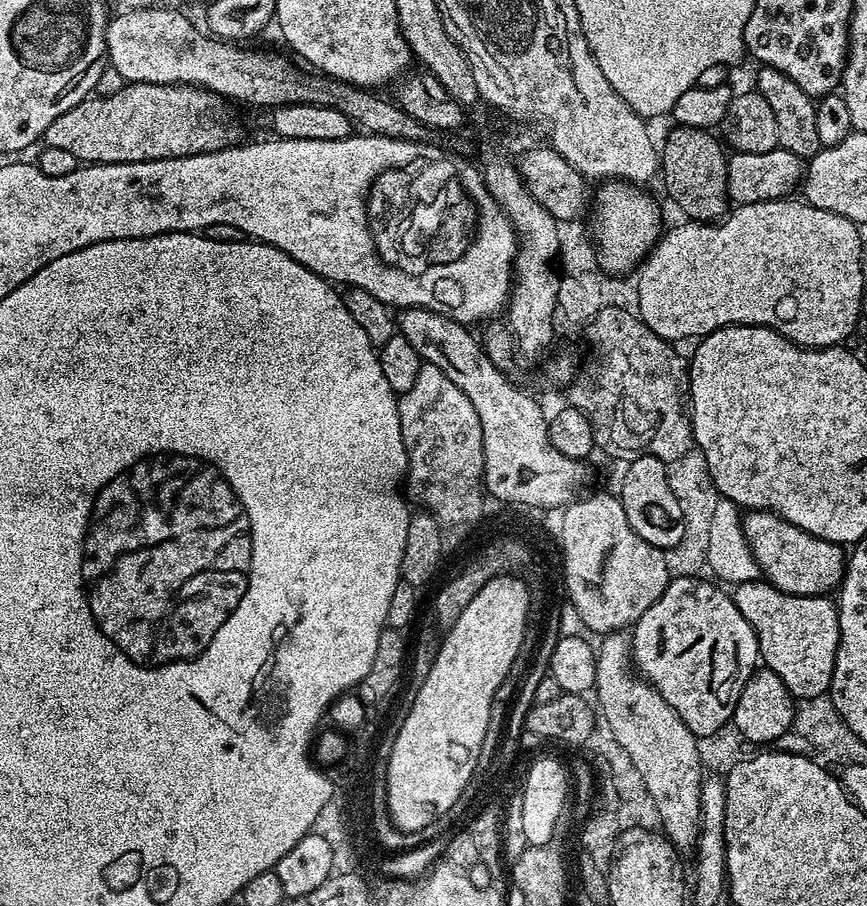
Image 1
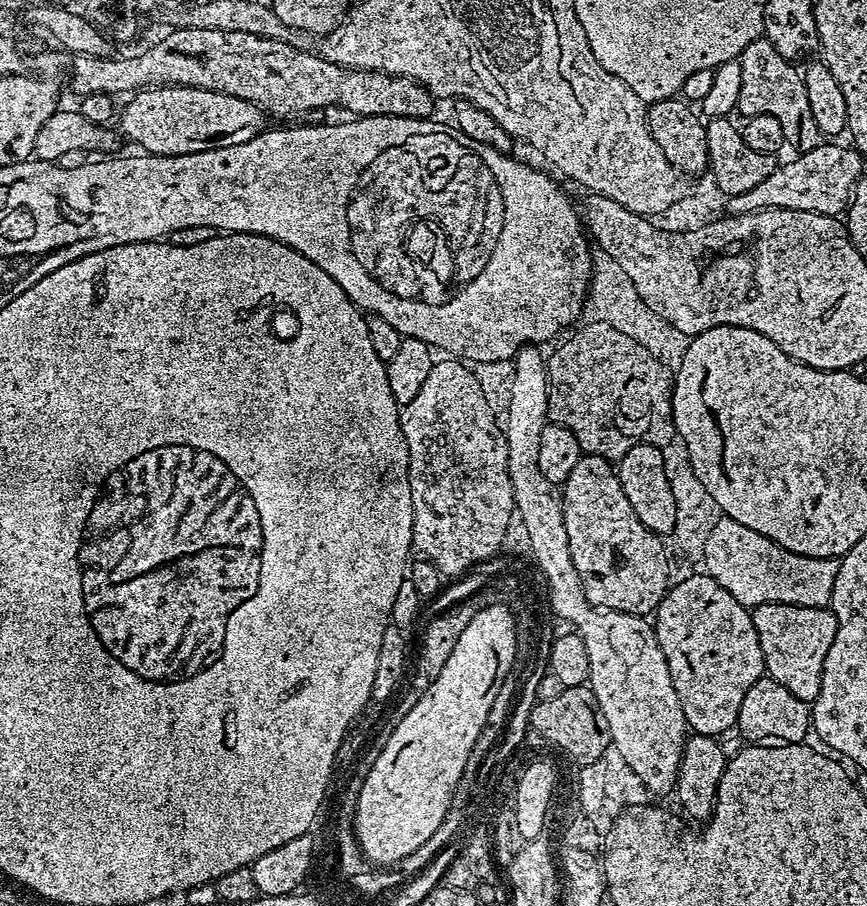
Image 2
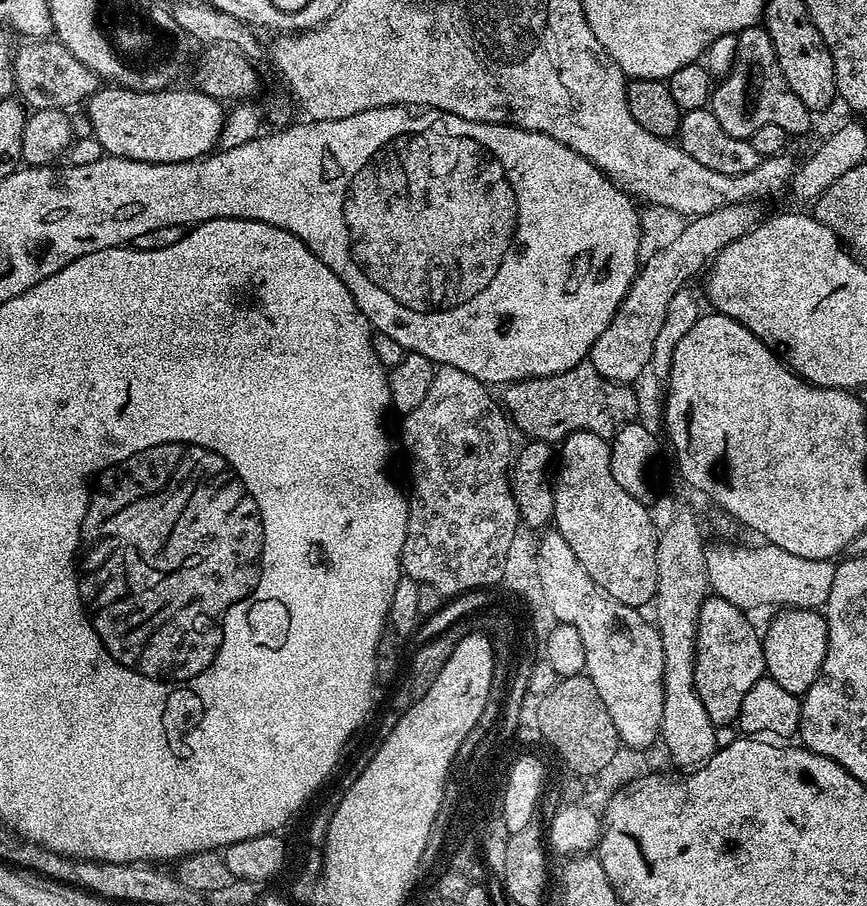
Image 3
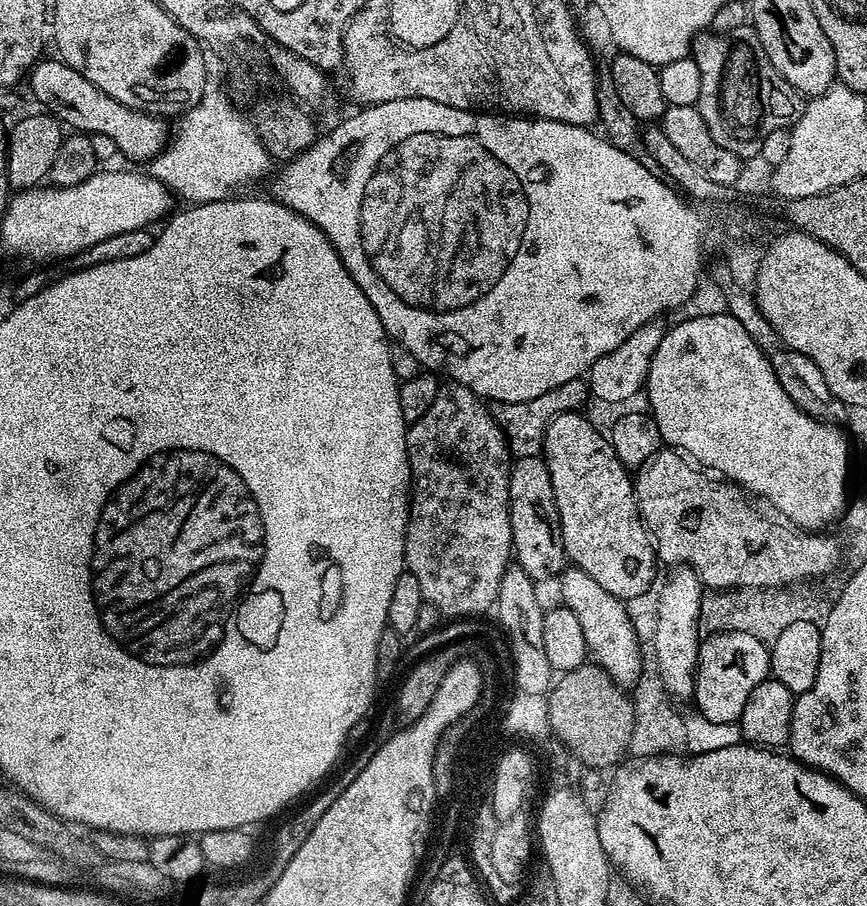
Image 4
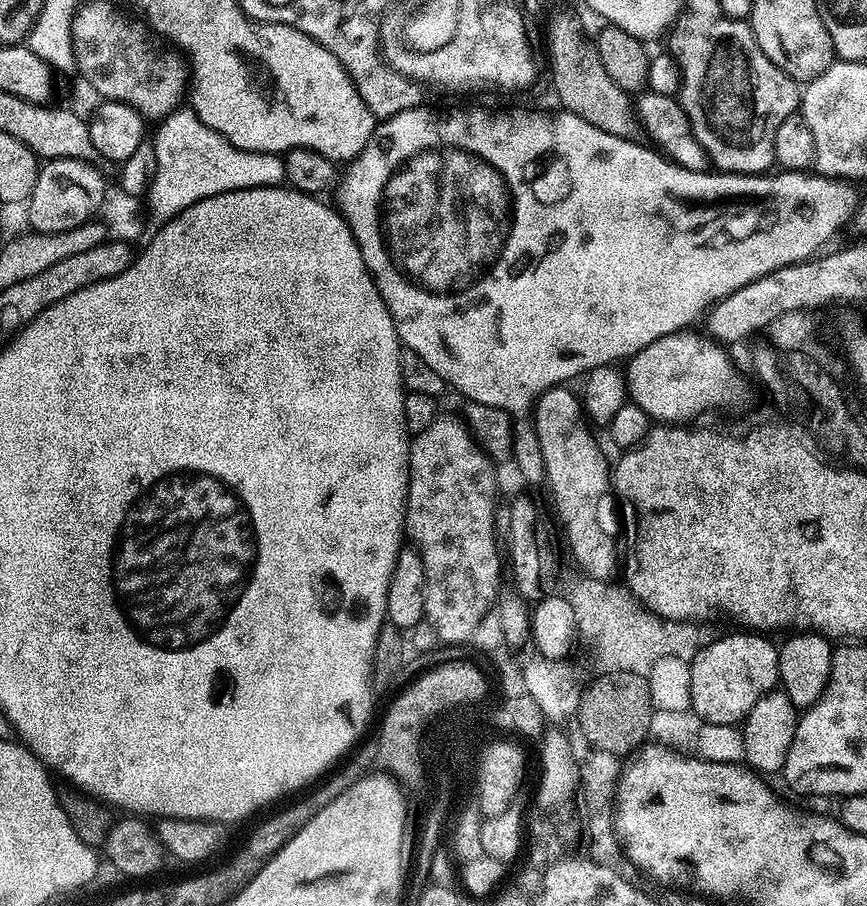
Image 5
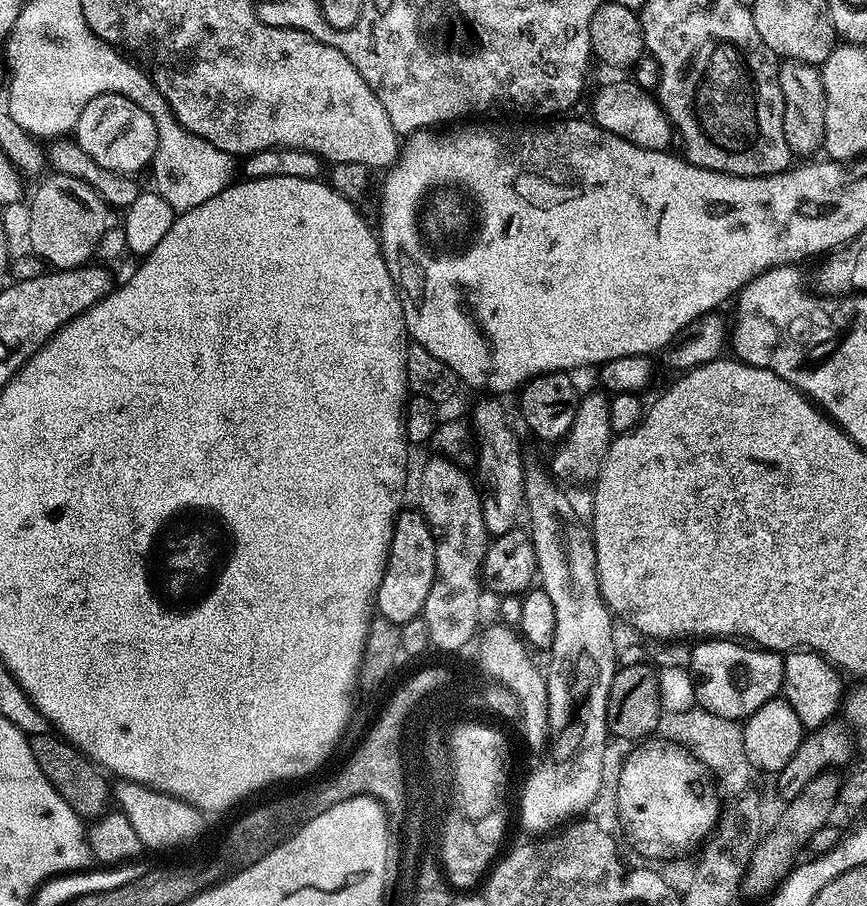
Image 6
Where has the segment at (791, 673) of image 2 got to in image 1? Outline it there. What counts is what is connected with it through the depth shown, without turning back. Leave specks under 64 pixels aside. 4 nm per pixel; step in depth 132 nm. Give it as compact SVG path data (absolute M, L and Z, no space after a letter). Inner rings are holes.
M763 578L735 585L730 595L758 638L761 661L782 678L793 697L809 700L831 689L840 623L837 605L831 604L827 595L786 594Z

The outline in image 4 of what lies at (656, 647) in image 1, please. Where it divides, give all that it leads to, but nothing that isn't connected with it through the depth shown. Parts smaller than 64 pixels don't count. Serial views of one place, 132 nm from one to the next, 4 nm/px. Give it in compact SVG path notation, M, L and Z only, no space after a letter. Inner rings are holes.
M731 630L713 631L700 642L700 661L696 667L696 694L699 715L716 723L739 721L746 710L746 698L770 676L770 648L753 634Z

